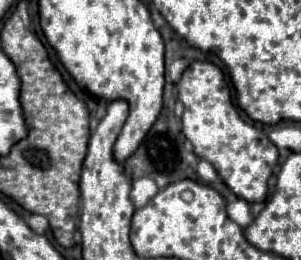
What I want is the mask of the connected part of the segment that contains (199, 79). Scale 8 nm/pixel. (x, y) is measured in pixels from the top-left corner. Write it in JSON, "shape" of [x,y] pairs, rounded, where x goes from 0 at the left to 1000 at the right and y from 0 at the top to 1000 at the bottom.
{"shape":[[[638,238],[591,315],[591,385],[611,400],[605,508],[638,546],[645,585],[718,646],[731,685],[791,762],[877,777],[890,692],[924,623],[924,569],[870,500],[797,454],[738,269],[704,238]]]}

